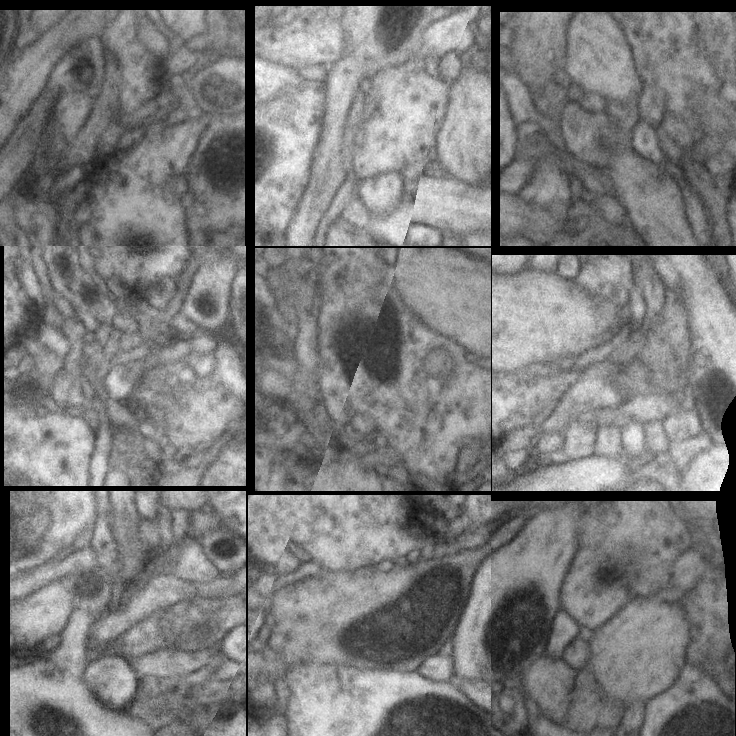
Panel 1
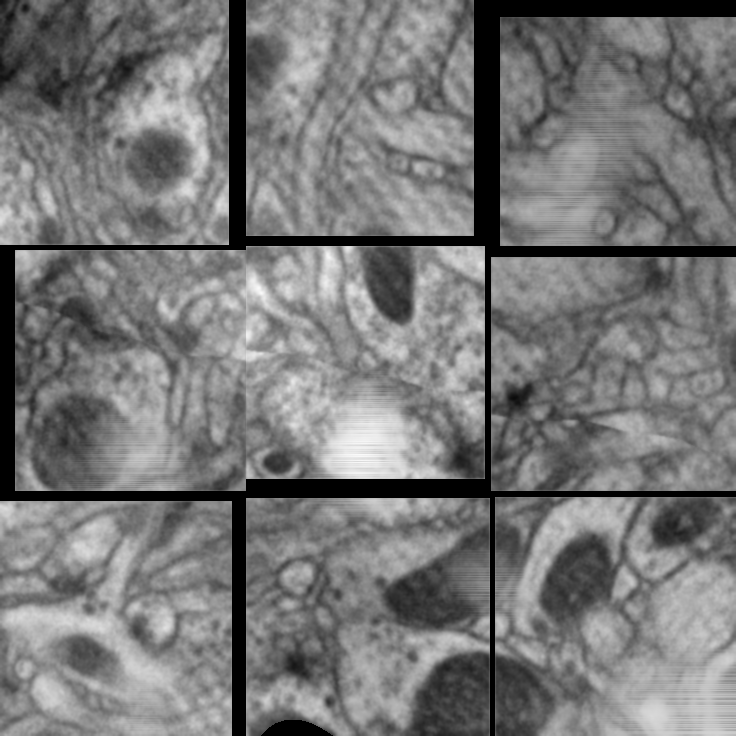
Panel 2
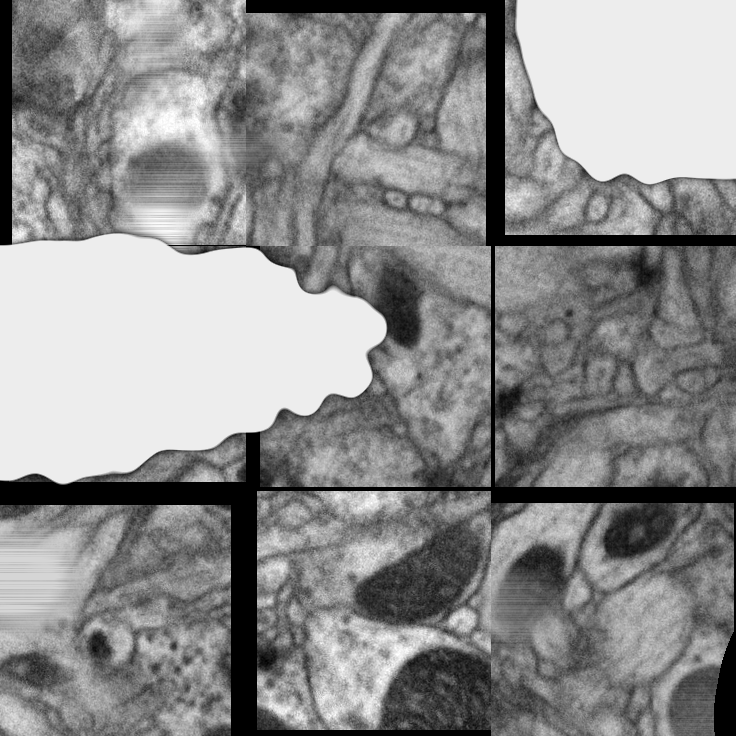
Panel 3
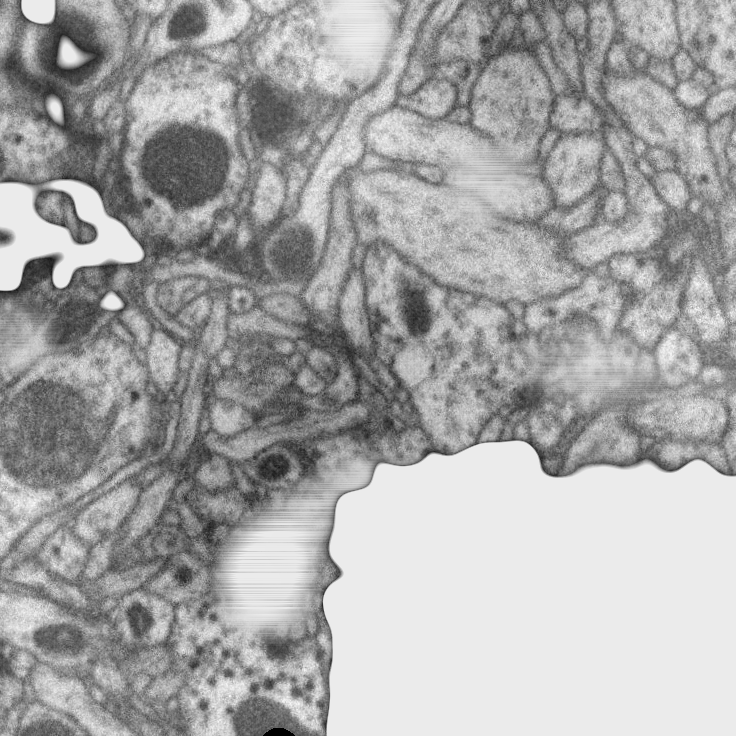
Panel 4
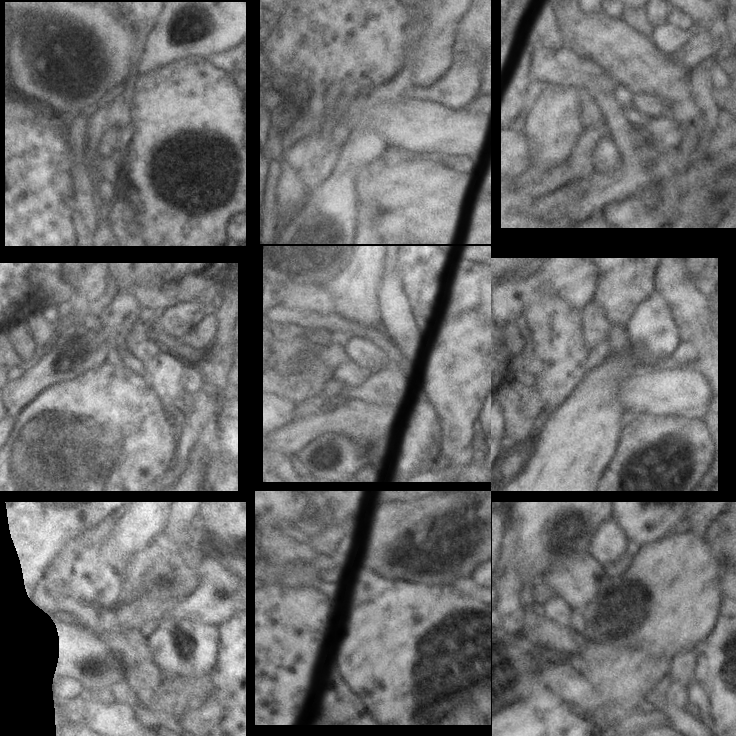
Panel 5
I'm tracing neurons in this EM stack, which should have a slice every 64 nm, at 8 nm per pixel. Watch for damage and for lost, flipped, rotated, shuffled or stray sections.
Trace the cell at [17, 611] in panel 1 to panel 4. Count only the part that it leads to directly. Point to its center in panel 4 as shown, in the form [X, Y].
[102, 519]

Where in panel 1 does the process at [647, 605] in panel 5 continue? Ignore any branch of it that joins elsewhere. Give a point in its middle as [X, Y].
[639, 652]

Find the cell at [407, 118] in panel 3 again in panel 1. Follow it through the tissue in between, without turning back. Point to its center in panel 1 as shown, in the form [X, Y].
[382, 195]

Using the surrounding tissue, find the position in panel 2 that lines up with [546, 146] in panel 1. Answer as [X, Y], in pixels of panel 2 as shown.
[577, 103]

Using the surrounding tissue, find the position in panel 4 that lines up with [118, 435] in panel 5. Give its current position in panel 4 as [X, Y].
[110, 410]

